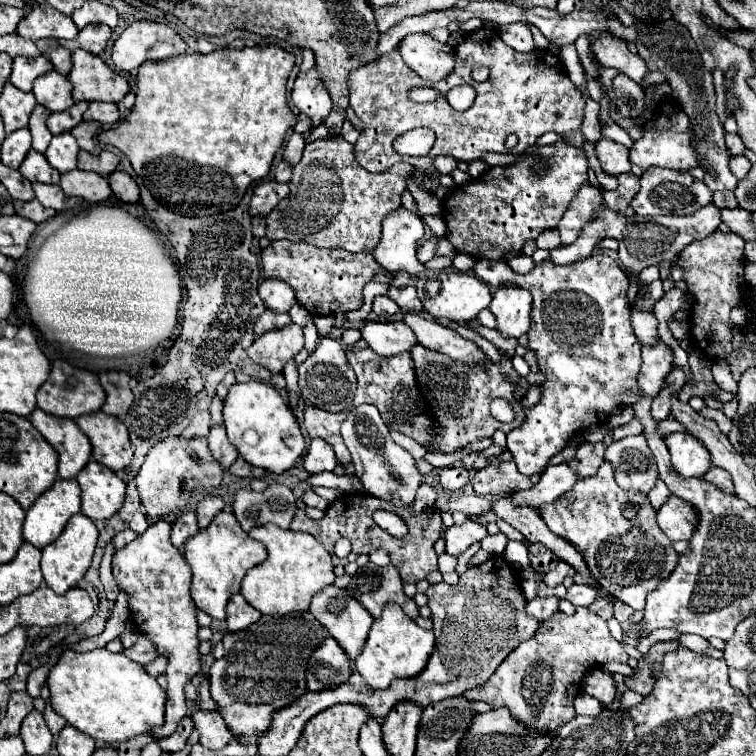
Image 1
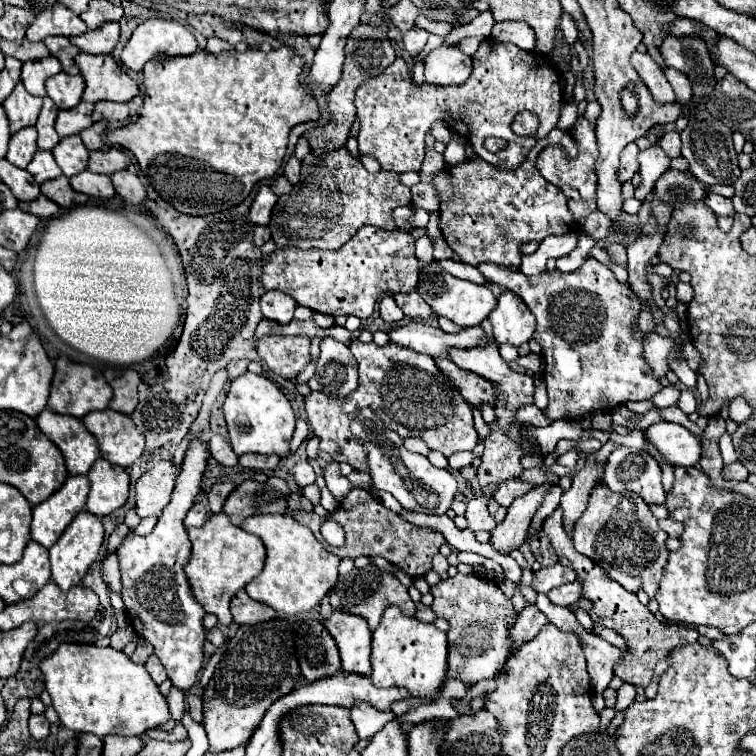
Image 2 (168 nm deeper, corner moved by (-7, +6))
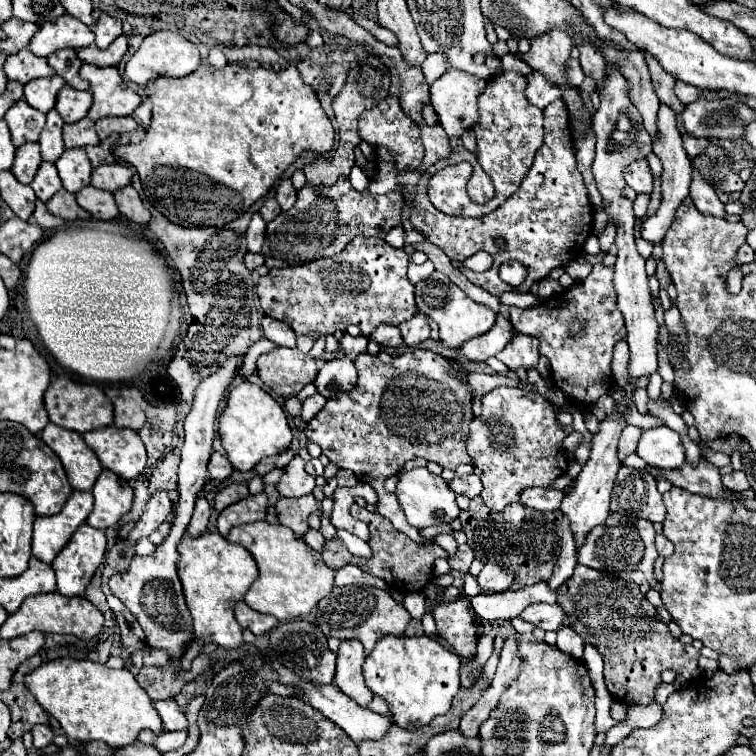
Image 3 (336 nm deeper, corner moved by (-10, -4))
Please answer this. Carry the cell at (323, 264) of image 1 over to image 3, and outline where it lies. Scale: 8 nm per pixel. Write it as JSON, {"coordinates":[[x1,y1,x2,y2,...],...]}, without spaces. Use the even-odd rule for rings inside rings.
{"coordinates":[[355,236,353,242,347,244,343,254,335,254,331,258,319,258,301,266,291,268,273,268,267,276,263,276,257,284,257,294,261,308,267,316,287,322,295,334,311,334,311,336,327,336,335,334,337,330,345,332,349,324,357,324,363,336,369,336,379,324,401,324,415,316,415,286,407,278,409,254,401,248,389,246,385,240,379,238,365,238]]}

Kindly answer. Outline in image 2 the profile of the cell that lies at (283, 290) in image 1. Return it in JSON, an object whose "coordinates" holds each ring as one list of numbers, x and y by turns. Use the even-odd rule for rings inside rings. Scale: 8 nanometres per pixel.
{"coordinates":[[266,292,260,300,260,310,266,320,278,324,290,324,296,310,296,302,292,300,292,296,284,292]]}

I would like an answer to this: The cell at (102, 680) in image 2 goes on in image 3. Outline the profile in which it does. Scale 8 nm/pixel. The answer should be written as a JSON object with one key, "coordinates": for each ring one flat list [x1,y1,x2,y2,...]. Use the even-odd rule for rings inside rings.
{"coordinates":[[59,658,27,674,25,684,45,712,59,720,67,738,77,742,103,740,113,748,123,748,133,744,141,730,153,730,155,734,163,732,161,716,155,712,151,698,125,668,113,670,91,660]]}

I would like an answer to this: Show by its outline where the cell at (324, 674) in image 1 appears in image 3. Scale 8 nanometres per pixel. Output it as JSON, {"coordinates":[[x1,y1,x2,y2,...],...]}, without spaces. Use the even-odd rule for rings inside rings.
{"coordinates":[[307,620,283,622,275,630,271,630,271,648,277,654,279,662,295,672,299,678,317,684,331,684,335,676,335,652,329,650,327,638,321,634,319,626]]}

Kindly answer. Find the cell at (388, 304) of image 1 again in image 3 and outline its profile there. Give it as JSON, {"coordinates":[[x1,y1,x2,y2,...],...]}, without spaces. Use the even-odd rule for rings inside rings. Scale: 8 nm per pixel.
{"coordinates":[[381,324,371,334,371,340,375,340,377,344,383,344,383,346,399,346,399,344,403,344,403,336,399,332,399,326,393,326,393,324]]}

